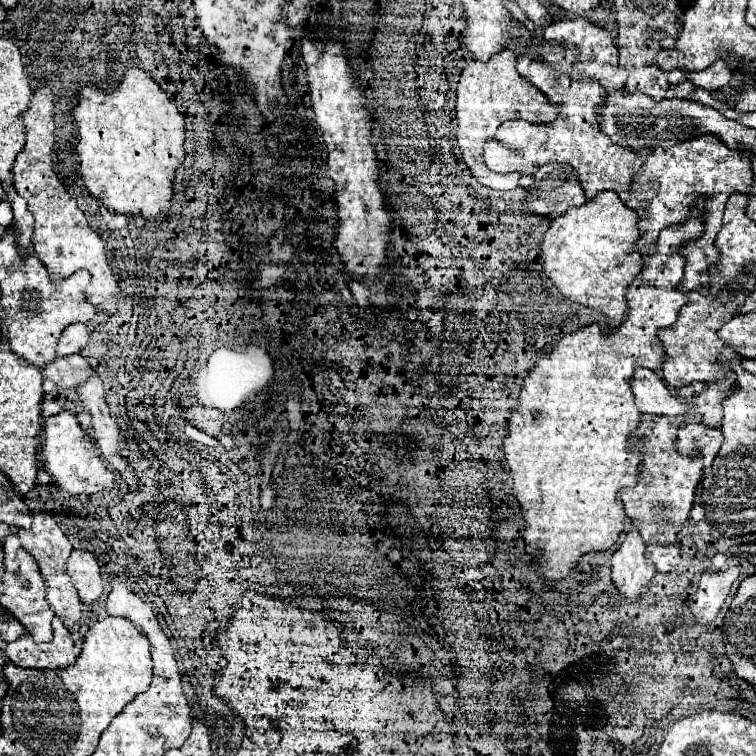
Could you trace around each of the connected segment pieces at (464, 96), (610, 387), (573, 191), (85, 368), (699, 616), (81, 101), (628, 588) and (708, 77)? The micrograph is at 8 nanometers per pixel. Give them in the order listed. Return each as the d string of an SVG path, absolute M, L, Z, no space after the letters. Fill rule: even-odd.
M505 49L505 51L501 51L501 53L491 55L491 59L489 59L487 63L475 61L475 59L467 63L467 67L465 67L463 73L461 73L459 89L457 89L457 117L459 117L459 119L461 119L461 117L465 119L465 115L471 117L471 123L469 123L471 131L483 131L483 135L487 135L487 141L489 141L489 139L493 137L495 129L497 129L503 121L507 121L507 119L525 119L525 121L537 123L537 105L539 105L541 101L543 101L543 103L547 101L547 103L549 103L551 107L555 107L557 113L559 113L559 107L561 107L561 105L551 103L551 101L545 97L543 91L539 91L533 83L529 83L529 79L521 77L521 75L517 73L517 55L515 55L511 49Z
M707 195L695 197L695 205L689 209L683 223L661 229L655 253L645 257L645 269L627 293L629 313L617 331L603 333L599 323L591 323L571 335L565 335L549 355L537 361L525 379L519 395L519 407L509 421L509 435L503 441L503 449L507 467L513 475L511 491L517 497L527 523L523 533L527 553L543 555L539 571L543 573L547 585L569 575L579 561L579 555L609 549L623 531L625 511L617 493L621 487L635 487L639 483L643 459L643 453L629 451L629 435L637 429L641 419L641 411L637 411L633 403L631 377L637 365L657 371L665 363L665 349L657 337L657 331L671 327L677 321L681 307L689 301L687 293L679 289L685 267L685 257L679 249L687 241L701 237L705 227L705 205L709 201L711 199Z
M547 163L535 173L535 183L529 187L527 209L537 215L557 217L569 207L587 203L585 191L571 165Z
M69 355L69 357L57 357L55 361L47 363L41 369L41 373L61 387L73 389L75 385L85 381L85 377L89 375L89 369L91 369L89 363L81 355Z
M735 565L725 571L705 571L701 575L693 601L689 603L693 609L693 615L699 623L713 623L715 615L719 613L721 605L725 603L725 599L729 595L733 581L737 581L739 573L741 573L739 565Z
M127 67L121 75L121 81L117 83L117 87L109 87L109 89L101 89L99 85L95 83L85 83L81 85L81 89L73 95L73 99L77 101L77 105L73 107L73 125L77 129L77 155L79 155L79 161L81 161L81 175L83 175L83 181L89 189L89 193L93 197L97 197L99 201L103 201L109 209L113 211L119 211L119 213L125 213L125 215L133 215L133 213L141 213L143 217L147 219L165 219L169 215L169 199L173 195L173 173L175 169L179 167L179 163L183 161L185 157L185 151L183 151L183 143L185 143L185 127L183 127L183 115L177 111L177 107L167 99L167 95L161 91L161 87L151 79L149 73L145 73L143 69L139 67Z
M635 523L623 537L623 543L611 559L611 577L621 595L627 599L637 599L647 593L647 583L655 575L655 565L645 557L647 543L641 539L639 527Z
M721 61L717 65L709 65L709 69L701 71L701 73L693 73L691 81L707 91L717 91L721 87L725 87L731 79L731 69L727 65L721 65Z

